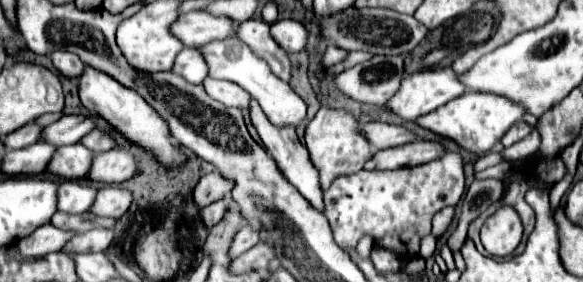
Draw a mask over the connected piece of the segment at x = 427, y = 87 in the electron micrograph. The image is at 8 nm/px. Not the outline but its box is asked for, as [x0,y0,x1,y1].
[386,68,464,120]

